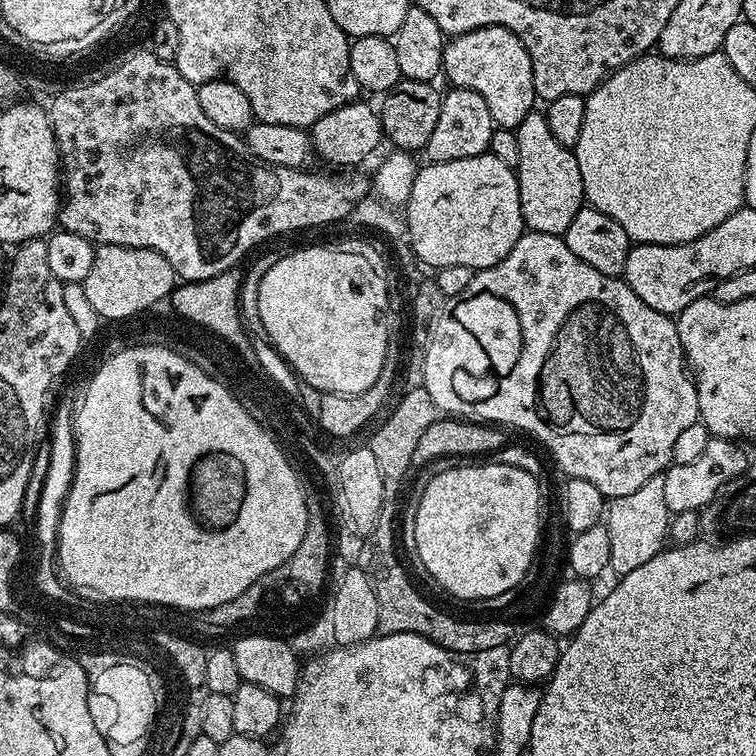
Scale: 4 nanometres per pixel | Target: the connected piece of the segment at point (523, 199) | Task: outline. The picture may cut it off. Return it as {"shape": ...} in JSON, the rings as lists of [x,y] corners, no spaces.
{"shape":[[[540,110],[526,114],[526,118],[522,118],[514,131],[518,138],[518,166],[514,171],[525,229],[529,232],[563,236],[570,222],[574,222],[574,214],[578,214],[578,210],[586,204],[582,170],[578,170],[575,151],[562,146],[562,142],[554,138],[544,113]]]}

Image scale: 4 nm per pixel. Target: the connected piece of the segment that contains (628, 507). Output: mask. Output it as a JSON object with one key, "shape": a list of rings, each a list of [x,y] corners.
{"shape":[[[662,474],[648,479],[630,494],[613,497],[604,516],[604,525],[610,539],[609,569],[618,576],[630,573],[663,551],[671,517],[666,506],[665,478]]]}

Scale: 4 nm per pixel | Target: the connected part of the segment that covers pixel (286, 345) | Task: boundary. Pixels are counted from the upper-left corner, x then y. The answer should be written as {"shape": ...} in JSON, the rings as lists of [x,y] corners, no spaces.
{"shape":[[[321,246],[314,248],[300,248],[297,252],[292,252],[289,256],[281,255],[274,262],[274,266],[270,266],[270,270],[266,270],[266,278],[262,278],[262,282],[258,286],[258,314],[260,315],[260,325],[264,327],[264,331],[272,347],[279,355],[283,356],[287,362],[295,370],[297,376],[305,385],[308,384],[312,388],[317,388],[317,393],[337,392],[338,394],[358,394],[362,390],[366,390],[370,386],[374,386],[374,382],[378,378],[378,374],[384,371],[388,356],[388,328],[384,325],[384,311],[388,308],[388,295],[390,288],[382,285],[377,280],[376,275],[368,268],[368,264],[364,260],[356,259],[356,256],[337,255],[336,252],[326,252]]]}

